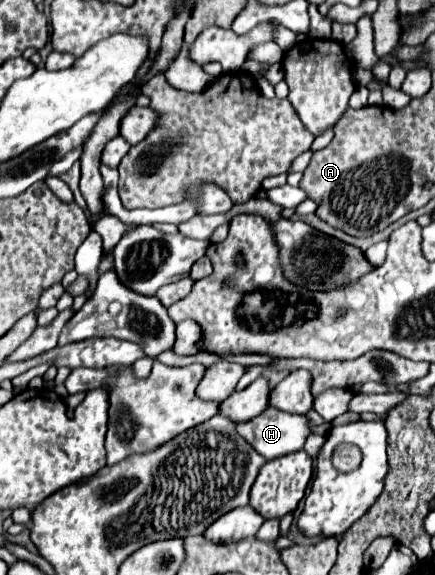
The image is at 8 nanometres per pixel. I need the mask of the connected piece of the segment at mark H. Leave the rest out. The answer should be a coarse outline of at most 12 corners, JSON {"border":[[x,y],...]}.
{"border":[[267,408],[237,432],[265,460],[303,448],[305,416]]}

